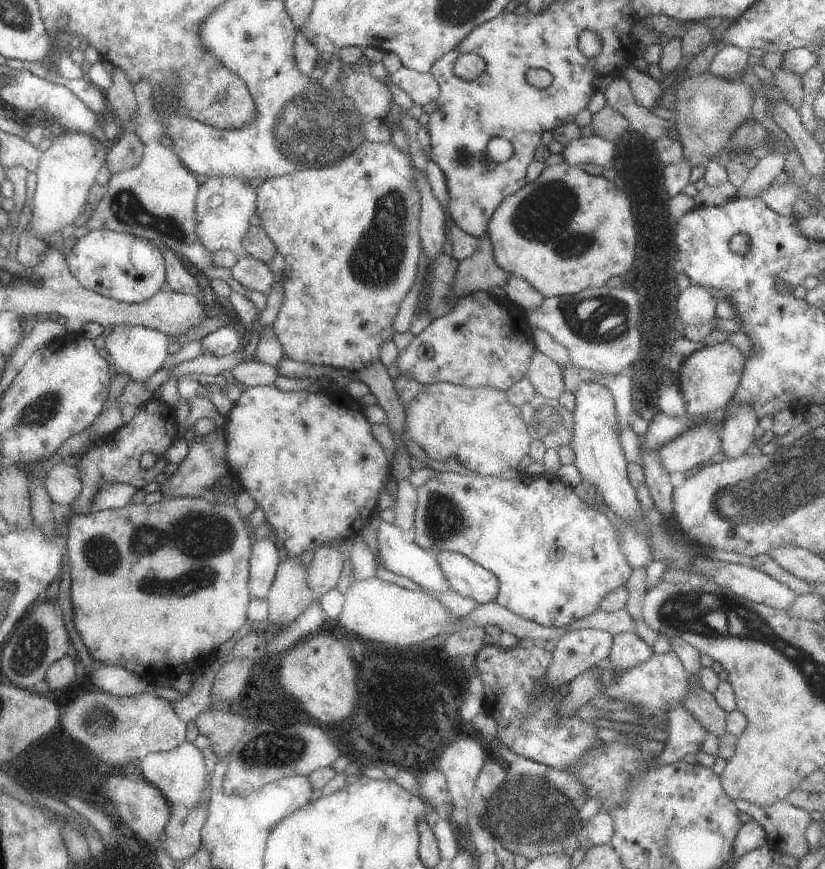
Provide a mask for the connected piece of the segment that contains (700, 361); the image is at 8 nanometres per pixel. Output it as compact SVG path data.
M728 342L704 345L701 350L686 357L680 366L678 376L679 388L686 400L686 413L706 416L731 404L742 380L744 364L745 355Z

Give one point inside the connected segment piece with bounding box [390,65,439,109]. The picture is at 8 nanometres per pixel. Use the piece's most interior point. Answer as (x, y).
(422, 87)

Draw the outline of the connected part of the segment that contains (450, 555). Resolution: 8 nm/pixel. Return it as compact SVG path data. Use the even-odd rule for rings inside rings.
M438 552L438 566L450 582L453 592L472 598L484 605L496 600L500 584L498 578L470 558L456 552Z

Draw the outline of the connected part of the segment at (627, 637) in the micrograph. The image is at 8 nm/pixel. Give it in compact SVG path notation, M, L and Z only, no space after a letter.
M622 632L613 636L613 644L606 663L614 674L626 672L646 662L653 653L653 648L650 648L640 636L632 632Z

